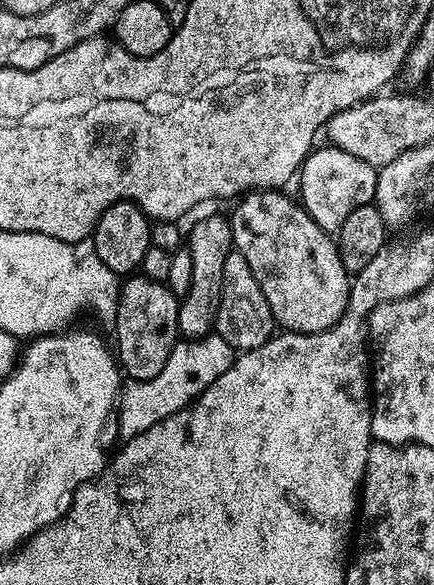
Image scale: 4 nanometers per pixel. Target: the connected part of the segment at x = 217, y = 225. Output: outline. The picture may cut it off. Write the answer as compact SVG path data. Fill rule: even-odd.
M201 217L187 233L187 248L191 255L192 276L190 289L180 298L178 334L182 338L192 339L205 337L215 325L219 295L223 291L223 263L227 263L227 255L234 252L233 229L229 225L229 217Z

